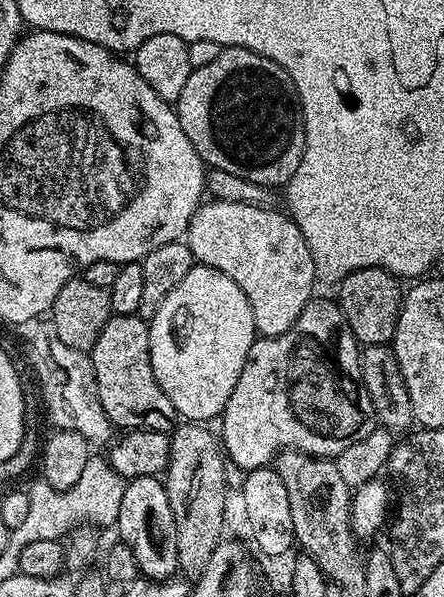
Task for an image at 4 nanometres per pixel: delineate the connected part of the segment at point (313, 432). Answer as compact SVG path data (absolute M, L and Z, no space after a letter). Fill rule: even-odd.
M310 299L287 333L259 337L247 353L247 365L243 365L243 373L239 373L239 381L235 381L225 411L219 416L219 439L224 454L228 462L245 473L256 467L270 466L284 450L336 457L347 449L347 445L363 441L363 437L378 426L371 397L367 397L367 389L361 383L361 353L357 338L347 325L341 304L329 299Z

